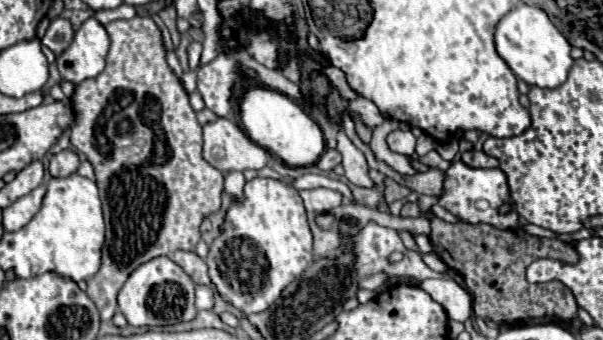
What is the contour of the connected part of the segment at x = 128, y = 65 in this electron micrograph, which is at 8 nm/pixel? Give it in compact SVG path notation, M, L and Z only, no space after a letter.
M135 16L131 20L113 20L105 30L111 38L105 70L77 84L71 98L75 112L71 144L93 164L103 202L107 224L103 264L99 272L87 280L87 296L95 302L101 320L109 322L117 310L117 292L137 266L157 256L171 256L177 250L195 248L201 240L201 220L221 206L225 174L209 166L201 156L201 124L183 84L165 62L165 48L155 22L149 16Z

